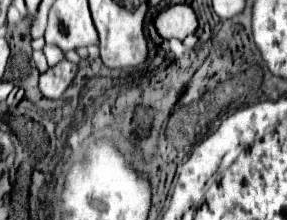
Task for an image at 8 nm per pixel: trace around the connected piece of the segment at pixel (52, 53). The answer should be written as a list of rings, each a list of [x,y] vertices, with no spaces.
[[[45,44],[45,46],[43,46],[43,54],[47,56],[49,66],[53,66],[53,64],[57,64],[59,60],[63,60],[63,58],[65,58],[65,56],[63,56],[63,52],[61,52],[57,46],[53,46],[53,44]]]

